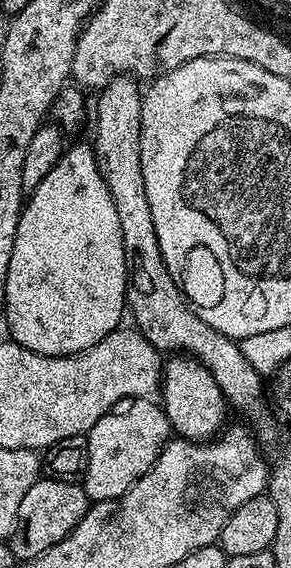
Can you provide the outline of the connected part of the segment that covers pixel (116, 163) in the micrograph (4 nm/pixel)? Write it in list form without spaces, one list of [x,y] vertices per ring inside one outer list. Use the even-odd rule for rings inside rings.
[[[129,76],[113,78],[102,86],[97,98],[97,135],[91,139],[93,153],[97,156],[97,167],[115,200],[115,212],[119,216],[119,232],[123,232],[125,265],[128,285],[125,287],[125,305],[132,325],[152,346],[159,351],[180,352],[198,358],[215,376],[215,384],[223,392],[226,403],[251,421],[257,422],[261,430],[273,426],[269,415],[267,386],[263,376],[247,364],[240,345],[234,339],[215,332],[190,306],[178,279],[169,275],[167,256],[161,251],[159,236],[155,236],[155,220],[151,220],[151,204],[147,204],[147,188],[143,188],[143,164],[141,163],[141,100],[142,87]]]

